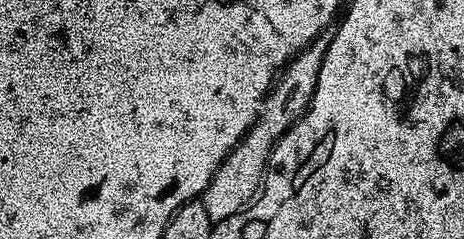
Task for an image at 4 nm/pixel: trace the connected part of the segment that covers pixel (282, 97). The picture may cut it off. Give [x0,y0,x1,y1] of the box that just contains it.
[200,35,329,222]

